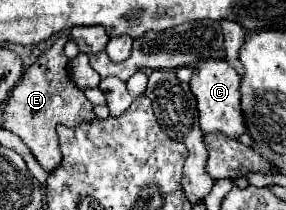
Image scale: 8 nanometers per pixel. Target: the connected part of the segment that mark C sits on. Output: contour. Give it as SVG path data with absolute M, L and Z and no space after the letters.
M206 59L196 63L194 75L190 79L190 89L198 103L202 133L222 133L230 139L238 139L242 133L246 133L240 107L240 77L224 59Z

